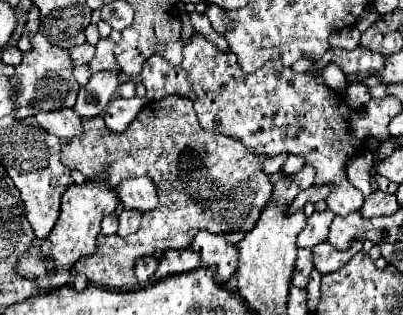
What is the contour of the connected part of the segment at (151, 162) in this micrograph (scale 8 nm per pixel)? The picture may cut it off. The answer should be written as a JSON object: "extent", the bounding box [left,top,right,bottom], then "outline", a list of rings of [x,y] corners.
{"extent":[61,95,273,289],"outline":[[[167,95],[159,101],[151,101],[143,107],[139,117],[135,117],[129,127],[121,133],[115,133],[101,123],[101,117],[85,119],[83,121],[83,135],[71,139],[71,143],[63,149],[61,161],[69,169],[81,169],[85,179],[97,179],[107,177],[110,188],[116,188],[122,180],[136,177],[151,177],[153,185],[157,187],[159,203],[157,207],[142,215],[141,229],[129,237],[125,237],[125,245],[121,245],[121,239],[117,235],[101,235],[99,247],[93,257],[83,257],[75,265],[75,273],[87,275],[89,283],[105,289],[131,289],[137,279],[133,273],[133,263],[141,255],[153,255],[155,249],[167,251],[167,249],[187,249],[197,231],[205,229],[211,233],[227,233],[243,229],[245,233],[253,229],[257,223],[257,217],[261,215],[263,207],[271,199],[273,183],[269,181],[269,175],[263,171],[263,163],[269,157],[261,157],[259,153],[249,153],[241,145],[241,141],[233,141],[233,137],[225,137],[223,133],[209,133],[201,129],[197,123],[197,115],[193,111],[193,101],[189,97],[179,95]]]}

